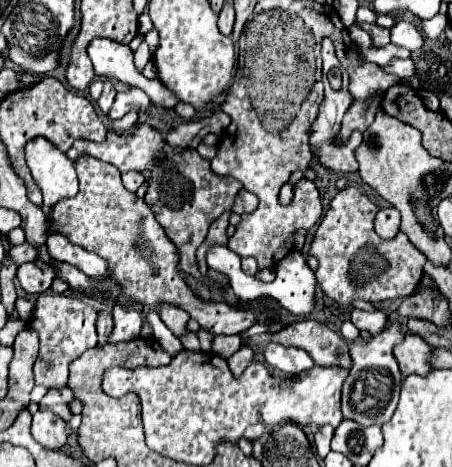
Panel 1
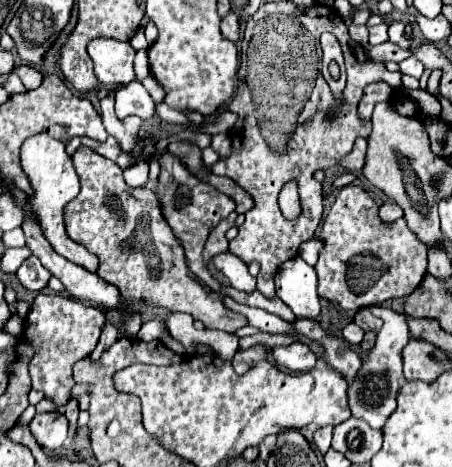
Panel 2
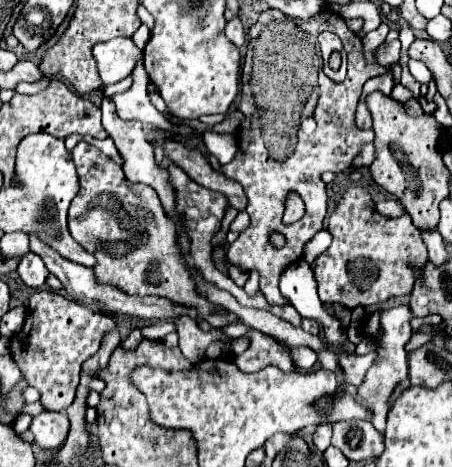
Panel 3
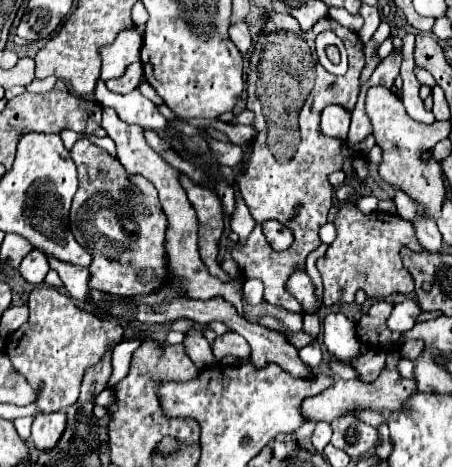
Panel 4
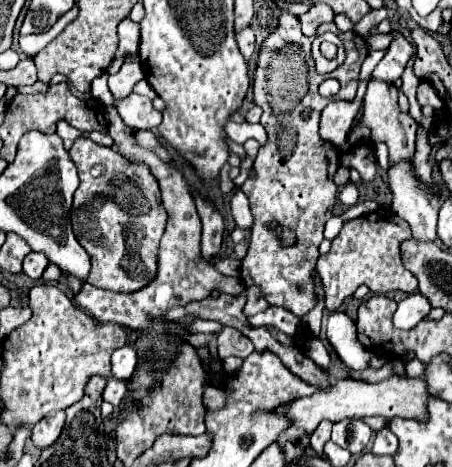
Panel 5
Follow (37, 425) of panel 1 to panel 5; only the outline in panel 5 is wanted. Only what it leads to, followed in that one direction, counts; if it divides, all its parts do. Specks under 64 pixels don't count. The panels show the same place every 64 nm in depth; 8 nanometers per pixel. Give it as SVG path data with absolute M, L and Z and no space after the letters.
M54 412L52 416L46 416L44 420L36 422L32 426L32 442L34 446L38 448L48 448L56 442L56 438L60 436L62 428L64 428L64 422L66 422L66 414L64 412Z

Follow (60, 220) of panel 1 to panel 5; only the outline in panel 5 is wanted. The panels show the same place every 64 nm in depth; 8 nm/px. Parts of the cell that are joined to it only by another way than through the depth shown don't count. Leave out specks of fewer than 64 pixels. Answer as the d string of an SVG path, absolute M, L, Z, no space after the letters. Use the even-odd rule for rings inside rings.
M86 136L74 140L70 158L80 176L72 206L72 228L92 260L88 282L112 292L144 288L156 276L158 242L168 220L168 212L160 200L158 180L146 164L132 164L116 148L94 144ZM94 234L98 242L94 242Z

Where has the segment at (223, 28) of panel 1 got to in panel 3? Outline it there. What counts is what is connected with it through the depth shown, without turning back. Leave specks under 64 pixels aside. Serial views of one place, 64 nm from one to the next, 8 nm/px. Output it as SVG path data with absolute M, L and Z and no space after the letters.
M240 18L230 20L230 22L226 24L226 38L228 38L230 42L234 42L238 48L242 48L242 46L248 44L248 34L246 34Z

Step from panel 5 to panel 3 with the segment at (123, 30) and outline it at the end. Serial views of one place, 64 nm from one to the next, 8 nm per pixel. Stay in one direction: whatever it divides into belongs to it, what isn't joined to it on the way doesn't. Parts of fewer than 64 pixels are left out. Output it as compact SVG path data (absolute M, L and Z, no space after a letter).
M112 38L92 48L98 62L98 72L104 84L114 84L131 74L136 63L142 58L142 50L132 38Z

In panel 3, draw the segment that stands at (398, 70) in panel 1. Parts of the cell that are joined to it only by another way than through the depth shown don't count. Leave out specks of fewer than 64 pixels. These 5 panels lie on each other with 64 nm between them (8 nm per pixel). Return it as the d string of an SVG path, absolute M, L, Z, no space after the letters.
M410 60L410 62L408 62L408 68L410 68L410 74L412 74L420 84L430 84L430 82L432 82L432 74L430 74L430 70L428 70L422 62Z

